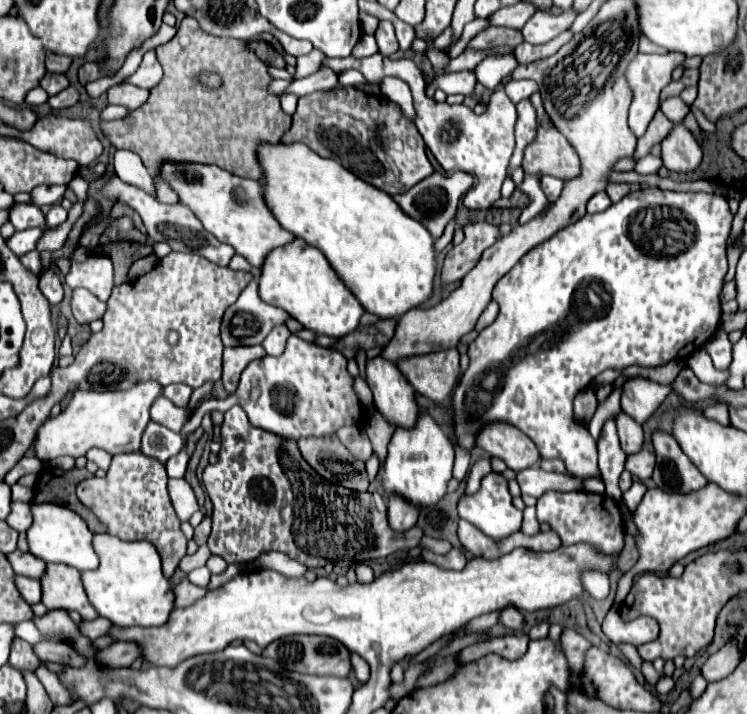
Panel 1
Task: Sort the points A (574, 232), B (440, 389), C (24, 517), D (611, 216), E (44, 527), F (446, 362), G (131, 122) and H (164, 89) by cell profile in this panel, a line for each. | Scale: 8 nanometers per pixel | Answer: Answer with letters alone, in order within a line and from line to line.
A D
B F
C
E
G H

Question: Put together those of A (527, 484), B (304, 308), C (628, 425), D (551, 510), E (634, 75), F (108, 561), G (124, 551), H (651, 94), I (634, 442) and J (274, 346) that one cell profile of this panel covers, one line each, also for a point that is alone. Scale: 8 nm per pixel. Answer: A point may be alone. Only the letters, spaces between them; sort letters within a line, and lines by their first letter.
A
B
C I
D
E H
F G
J

